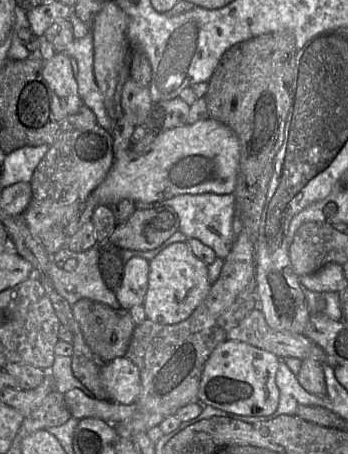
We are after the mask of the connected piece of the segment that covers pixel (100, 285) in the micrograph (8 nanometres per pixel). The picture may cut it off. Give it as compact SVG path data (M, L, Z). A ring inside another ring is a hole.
M96 244L90 249L76 253L76 269L72 272L63 270L61 282L68 292L76 292L76 295L85 296L104 303L114 309L121 308L115 292L110 289L103 280L100 268L100 244ZM71 284L74 285L74 290Z

